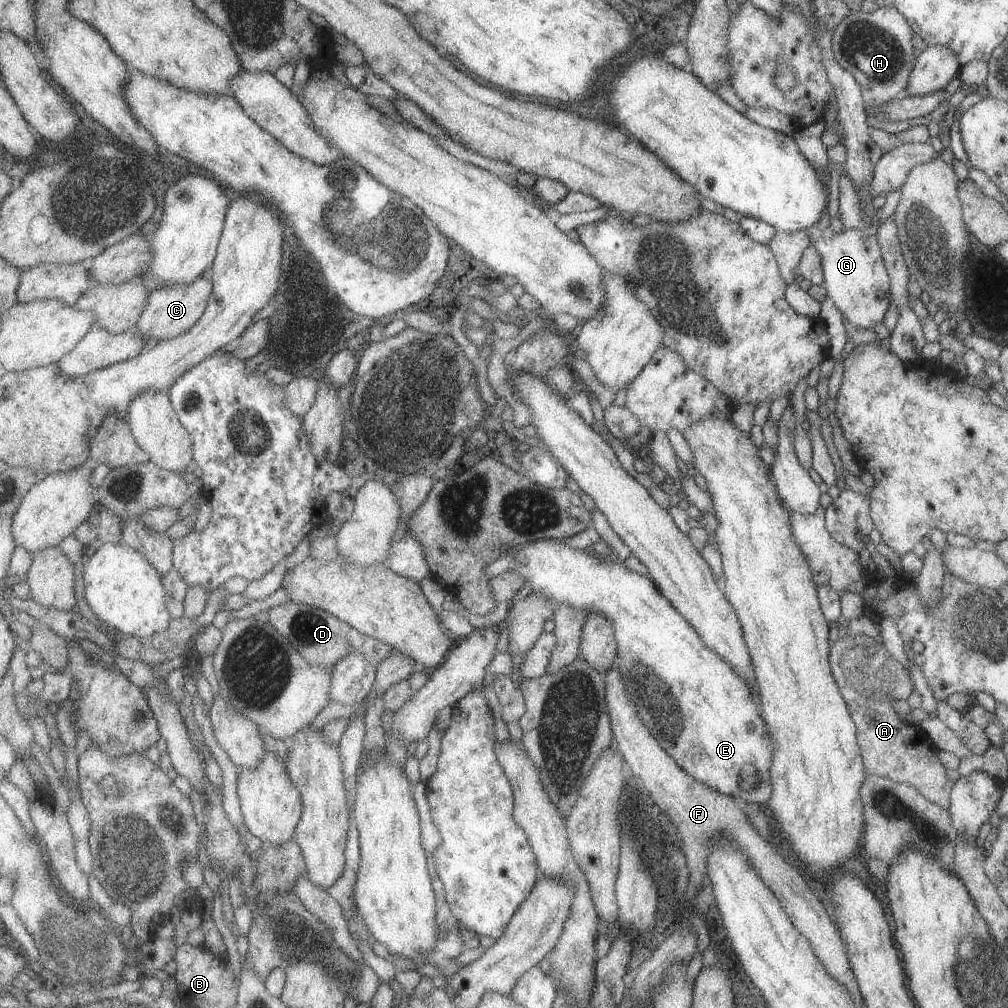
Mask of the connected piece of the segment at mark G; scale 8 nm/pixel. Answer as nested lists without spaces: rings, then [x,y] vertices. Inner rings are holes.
[[[815,222],[804,228],[804,231],[821,257],[826,296],[833,301],[841,316],[858,329],[872,329],[882,322],[888,304],[891,303],[888,291],[890,282],[874,228],[844,228],[835,232],[830,225],[819,229]]]

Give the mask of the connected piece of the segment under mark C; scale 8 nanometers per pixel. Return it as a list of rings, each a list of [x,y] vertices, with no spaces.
[[[209,273],[201,275],[191,284],[177,283],[153,289],[145,312],[138,322],[137,332],[141,333],[146,339],[157,338],[158,341],[171,340],[189,332],[201,316],[205,314],[213,291],[214,282]]]

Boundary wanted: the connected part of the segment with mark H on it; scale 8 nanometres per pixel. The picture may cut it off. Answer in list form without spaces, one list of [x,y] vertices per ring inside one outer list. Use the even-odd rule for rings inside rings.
[[[877,7],[870,13],[850,11],[832,30],[831,50],[835,62],[859,85],[865,107],[880,107],[891,99],[907,96],[905,85],[914,65],[911,27],[894,7]]]

